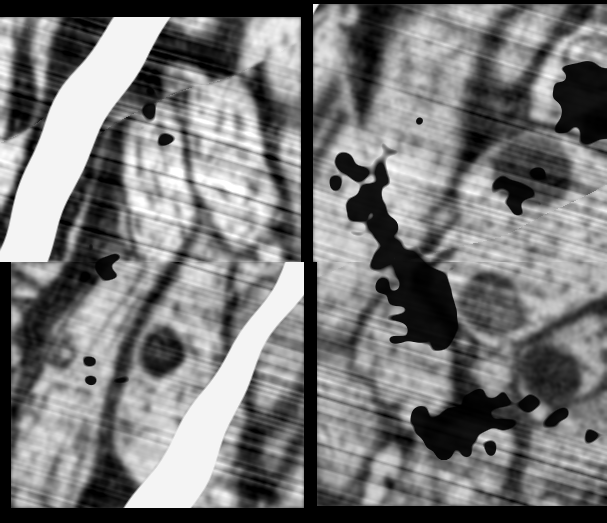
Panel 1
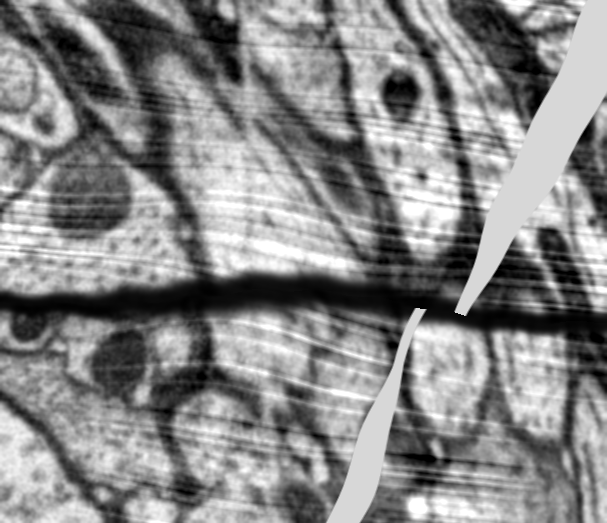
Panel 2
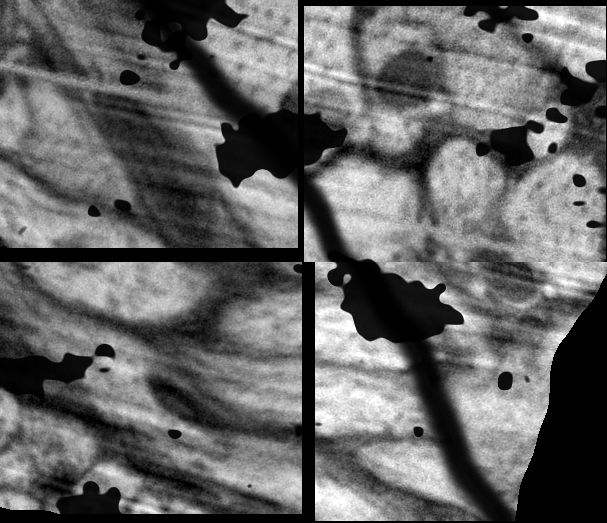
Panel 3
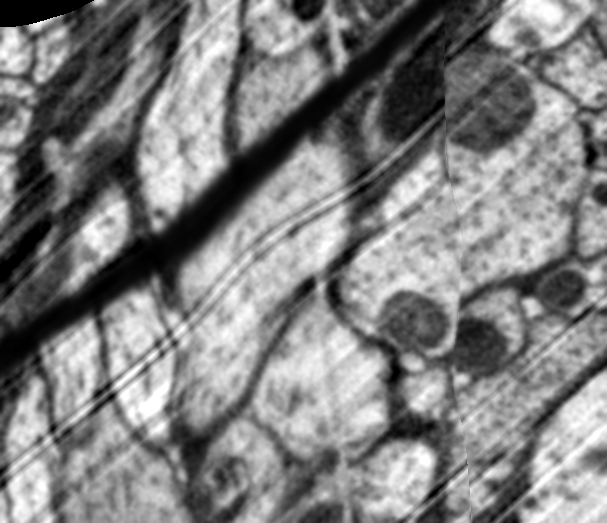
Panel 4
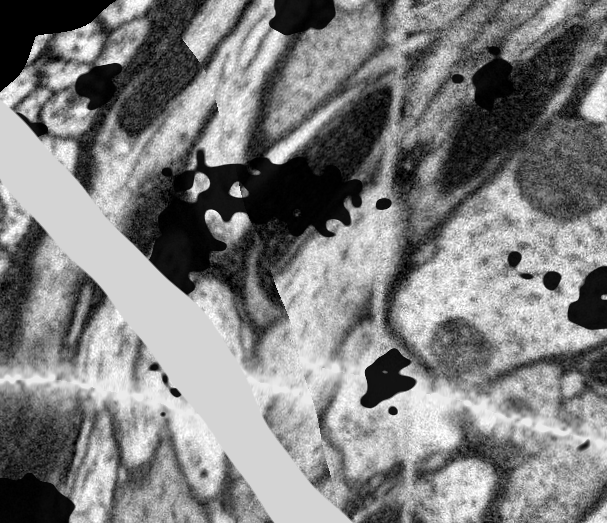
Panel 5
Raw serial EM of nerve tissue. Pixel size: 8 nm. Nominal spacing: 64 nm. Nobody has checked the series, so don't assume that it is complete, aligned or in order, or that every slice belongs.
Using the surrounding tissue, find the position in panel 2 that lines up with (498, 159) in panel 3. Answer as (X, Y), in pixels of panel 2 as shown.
(187, 473)

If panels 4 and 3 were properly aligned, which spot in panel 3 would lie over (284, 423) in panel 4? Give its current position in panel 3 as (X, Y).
(390, 265)

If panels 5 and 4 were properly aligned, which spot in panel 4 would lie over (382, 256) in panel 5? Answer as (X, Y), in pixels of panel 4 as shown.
(316, 227)

